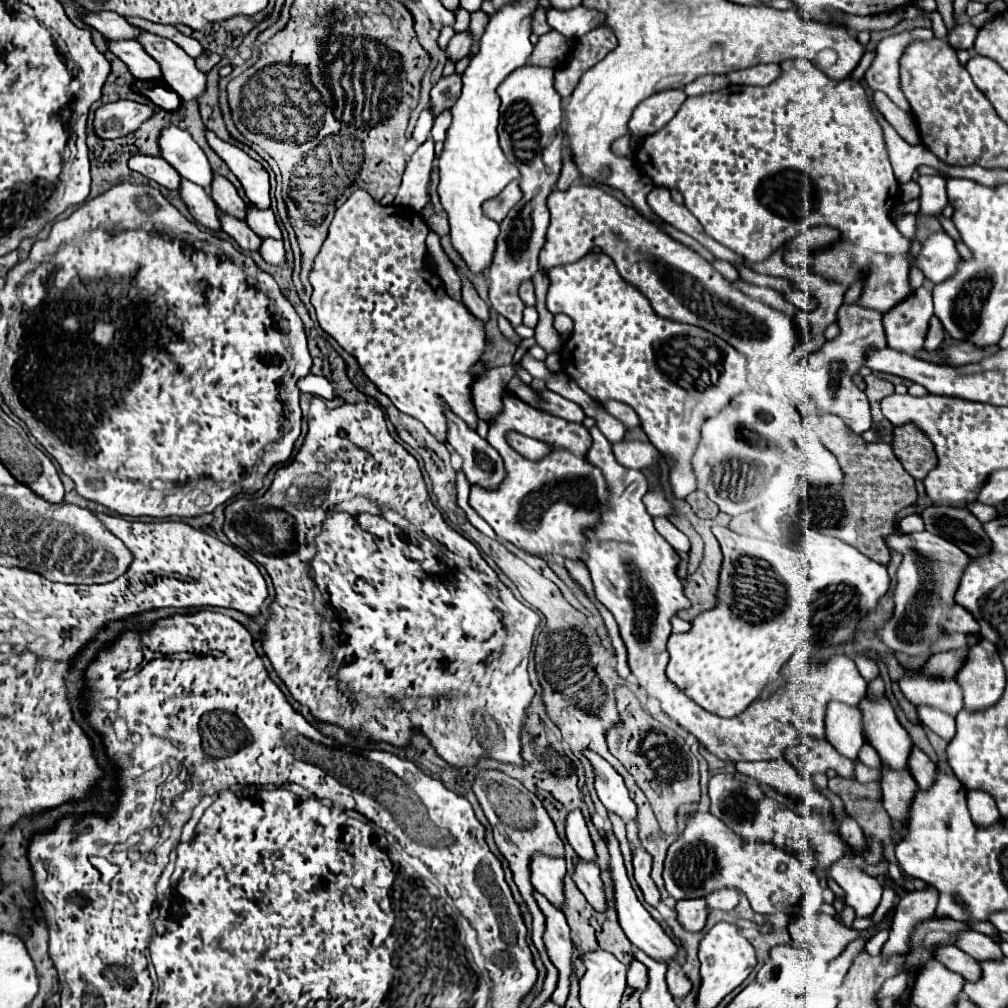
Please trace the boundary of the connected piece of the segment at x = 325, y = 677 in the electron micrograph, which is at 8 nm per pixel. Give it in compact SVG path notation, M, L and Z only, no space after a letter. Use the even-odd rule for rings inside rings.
M312 398L312 404L310 404L310 412L308 412L308 434L306 434L306 440L304 440L304 444L302 444L302 448L300 448L300 450L298 450L298 454L296 454L296 456L294 456L294 458L292 458L292 462L288 462L288 464L286 464L286 466L282 466L282 468L280 468L280 470L278 470L278 474L276 474L276 478L274 478L274 486L288 486L288 484L290 484L290 488L288 488L288 490L286 490L286 492L284 492L284 494L282 494L282 498L284 498L284 504L278 504L278 502L268 502L268 498L270 498L270 496L272 496L272 494L274 494L274 490L270 490L270 492L268 492L268 494L266 494L266 496L264 496L264 500L250 500L250 498L240 498L240 500L234 500L234 502L230 502L230 504L228 504L228 506L226 506L226 510L224 510L224 514L226 514L226 520L224 520L224 534L226 534L226 536L228 536L228 540L230 540L230 542L232 542L232 544L234 544L234 546L236 546L236 548L240 548L240 550L242 550L242 552L244 552L244 554L246 554L246 556L250 556L250 558L252 558L252 560L256 560L256 562L258 562L258 564L262 564L262 566L264 566L264 568L266 568L266 572L268 572L268 574L270 574L270 578L272 578L272 582L274 582L274 588L276 588L276 600L274 600L274 604L272 604L272 610L274 610L274 614L272 614L272 618L270 618L270 620L268 620L268 626L266 626L266 638L264 638L264 652L266 652L266 656L268 656L268 658L270 658L270 662L272 662L272 668L274 668L274 672L276 672L276 674L278 674L278 676L280 676L280 680L282 680L282 682L284 682L284 684L286 684L286 688L288 688L288 690L290 690L290 694L292 694L292 698L294 698L294 700L296 700L296 702L300 702L300 704L304 704L304 706L308 706L308 708L310 708L310 712L312 712L312 716L314 716L314 718L316 718L316 720L322 720L322 722L332 722L332 724L336 724L336 726L340 726L340 728L344 728L344 730L350 730L350 732L356 732L356 734L358 734L358 736L364 736L364 738L370 738L370 740L384 740L384 742L390 742L390 744L392 744L392 746L406 746L406 744L408 744L408 742L410 742L410 740L406 740L406 738L410 738L410 736L412 736L412 732L420 732L420 734L424 734L424 736L426 736L426 738L430 738L430 742L432 742L432 744L434 744L434 748L436 748L436 752L438 752L438 756L442 756L442 758L444 758L444 760L446 760L446 762L448 762L448 764L452 764L452 766L456 766L456 768L462 768L462 766L476 766L476 760L478 760L478 758L480 758L480 756L486 756L486 758L494 758L494 760L500 760L500 762L508 762L508 764L522 764L522 756L520 756L520 728L522 728L522 720L524 720L524 718L526 718L526 708L528 708L528 706L530 706L530 702L532 702L532 698L534 698L534 688L532 688L532 686L530 686L530 680L528 680L528 672L526 672L526 660L528 660L528 656L530 656L530 652L532 652L532 650L530 650L530 642L532 642L532 634L534 634L534 630L536 630L536 626L538 626L538 622L540 622L540 616L538 616L538 614L536 614L536 612L534 612L534 610L532 610L532 608L528 608L528 606L524 606L524 604L520 604L520 602L518 602L518 600L516 600L516 598L514 598L514 596L512 596L512 592L510 592L510 590L508 590L508 588L506 588L506 586L504 586L504 584L502 584L502 582L500 582L500 580L498 580L498 576L496 576L496 572L494 572L494 570L492 570L492 568L490 568L490 566L488 566L488 564L486 564L486 562L484 562L484 558L482 558L482 556L480 556L480 552L478 552L478 548L476 548L476 546L474 546L474 544L472 544L472 542L470 542L470 540L468 540L468 538L464 538L464 536L462 536L462 534L460 534L460 532L456 532L456 530L454 530L454 528L452 528L452 526L448 526L448 524L446 524L446 522L444 522L444 518L442 518L442 514L441 514L441 513L440 513L440 511L439 511L439 510L438 510L438 509L437 509L437 508L436 508L436 507L435 507L435 506L434 506L434 504L433 504L433 503L432 503L432 502L430 502L430 498L428 498L428 494L426 494L426 486L424 486L424 480L422 480L422 474L420 474L420 468L418 468L418 462L416 462L416 458L414 458L414 456L410 456L410 454L408 454L408 452L406 452L406 450L404 450L404 448L402 448L402 446L400 446L400 444L398 444L398 442L396 442L396 440L394 440L394 438L392 438L392 436L390 436L390 432L388 432L388 426L386 426L386 418L384 418L384 410L382 410L382 408L380 408L380 406L378 406L378 404L370 404L370 402L362 402L362 404L356 404L356 406L338 406L338 408L334 408L334 410L330 410L330 408L328 408L328 406L326 406L326 404L324 404L324 400L322 400L322 398ZM324 478L327 478L327 479L328 479L328 481L327 481L327 482L330 482L330 485L331 485L331 484L333 484L333 483L336 483L336 484L340 484L340 485L339 485L339 487L338 487L338 488L340 488L340 490L339 490L339 491L340 491L340 492L341 492L341 491L342 491L342 490L344 490L344 491L358 491L358 496L363 496L363 497L366 497L366 498L372 498L372 500L376 500L376 502L378 502L378 506L380 506L380 510L383 510L383 509L384 509L384 508L390 508L390 509L392 509L392 511L393 511L393 512L395 512L395 514L397 514L397 518L396 518L396 517L395 517L395 519L389 519L389 518L387 518L387 516L386 516L386 514L384 514L384 513L383 513L383 512L382 512L382 518L384 518L384 519L385 519L385 520L387 520L387 521L389 521L389 522L391 522L391 523L392 523L392 524L393 524L393 525L394 525L394 526L392 526L392 524L388 524L388 522L384 522L384 520L382 520L382 518L350 518L350 516L348 516L348 514L344 514L344 512L336 512L336 514L332 514L332 515L330 515L330 516L329 516L329 517L328 517L328 518L327 518L327 519L326 519L326 520L325 520L325 521L324 521L324 523L323 523L323 525L322 525L322 530L320 530L320 534L318 534L318 536L316 536L316 558L314 558L314 556L312 556L312 534L300 534L300 516L302 516L302 512L304 512L304 516L308 516L308 520L310 520L310 518L312 518L312 512L310 512L310 508L304 508L304 496L302 496L302 498L300 498L300 500L294 500L294 494L312 494L312 496L316 496L316 502L318 502L318 504L316 504L316 506L322 506L322 504L324 504ZM488 654L500 654L500 658L492 658L492 660L490 660L490 662L488 662Z

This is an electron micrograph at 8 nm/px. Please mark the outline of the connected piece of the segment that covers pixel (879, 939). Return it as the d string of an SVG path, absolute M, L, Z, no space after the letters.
M892 906L892 910L888 912L886 926L884 926L878 934L874 934L874 936L868 940L868 944L866 944L866 948L864 948L864 950L868 950L868 954L880 954L880 950L882 950L882 946L884 946L884 942L888 940L888 934L890 934L890 926L892 926L892 912L894 912L894 906Z

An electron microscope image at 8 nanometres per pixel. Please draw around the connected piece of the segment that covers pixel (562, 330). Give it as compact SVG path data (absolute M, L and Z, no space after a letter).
M565 314L555 315L553 324L560 334L570 334L573 331L573 320Z

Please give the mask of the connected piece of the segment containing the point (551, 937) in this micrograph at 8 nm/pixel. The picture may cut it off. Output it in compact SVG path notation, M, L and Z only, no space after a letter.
M532 890L532 896L536 898L538 908L542 910L546 918L546 932L544 932L544 946L548 952L548 958L552 964L558 968L558 982L556 990L552 992L552 1000L558 1006L564 1006L568 998L568 986L570 986L570 974L574 972L572 966L572 940L570 940L570 930L566 924L564 914L552 906L540 892Z

